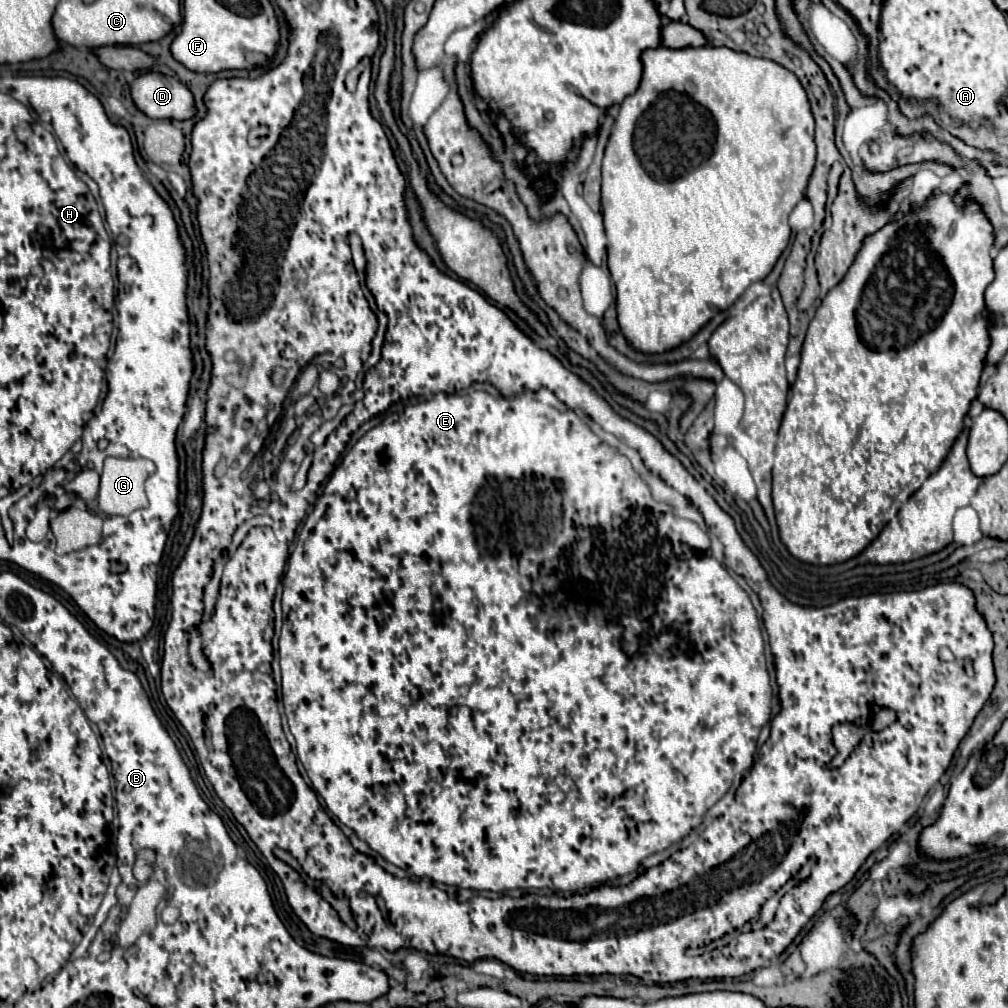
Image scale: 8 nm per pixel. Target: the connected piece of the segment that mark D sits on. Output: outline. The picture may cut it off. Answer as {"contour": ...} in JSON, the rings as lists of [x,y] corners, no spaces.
{"contour":[[[144,72],[128,86],[136,108],[148,118],[188,120],[196,112],[192,92],[176,76]]]}

